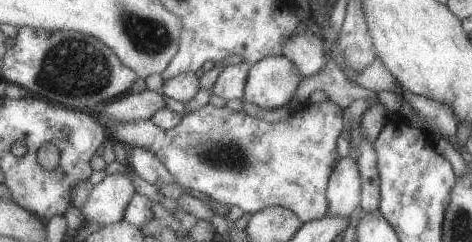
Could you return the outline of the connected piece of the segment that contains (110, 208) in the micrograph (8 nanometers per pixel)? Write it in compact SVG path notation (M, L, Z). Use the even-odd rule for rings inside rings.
M130 174L106 175L96 186L93 186L88 204L81 208L81 216L88 224L100 224L100 226L113 225L125 217L129 202L137 194L137 183Z

